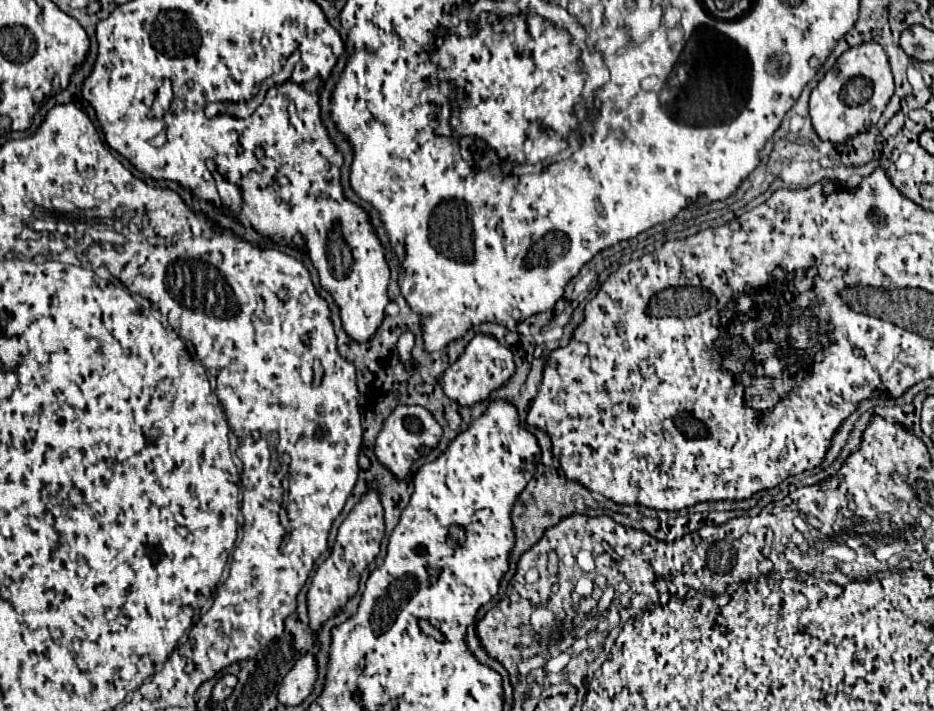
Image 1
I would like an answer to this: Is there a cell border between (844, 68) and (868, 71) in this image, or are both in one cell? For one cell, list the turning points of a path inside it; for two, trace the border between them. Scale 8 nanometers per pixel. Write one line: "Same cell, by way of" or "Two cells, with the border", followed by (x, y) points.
Same cell, by way of (854, 66)

